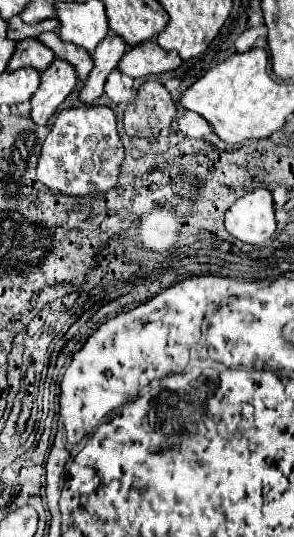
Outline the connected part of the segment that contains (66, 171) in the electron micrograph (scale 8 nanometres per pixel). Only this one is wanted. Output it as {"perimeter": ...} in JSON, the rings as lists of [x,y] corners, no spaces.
{"perimeter":[[[72,107],[58,113],[38,159],[38,181],[54,193],[64,195],[88,195],[106,193],[114,189],[120,175],[120,163],[124,159],[122,143],[116,131],[116,117],[108,107]]]}

